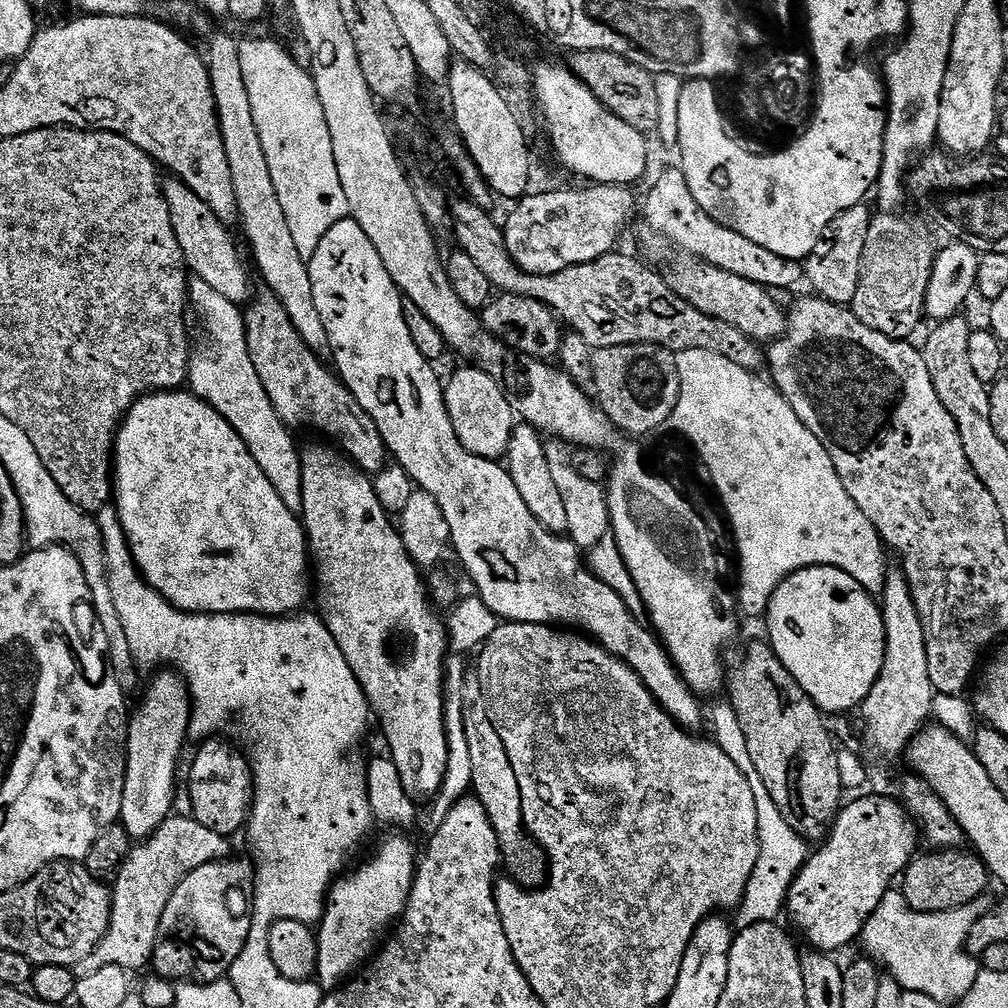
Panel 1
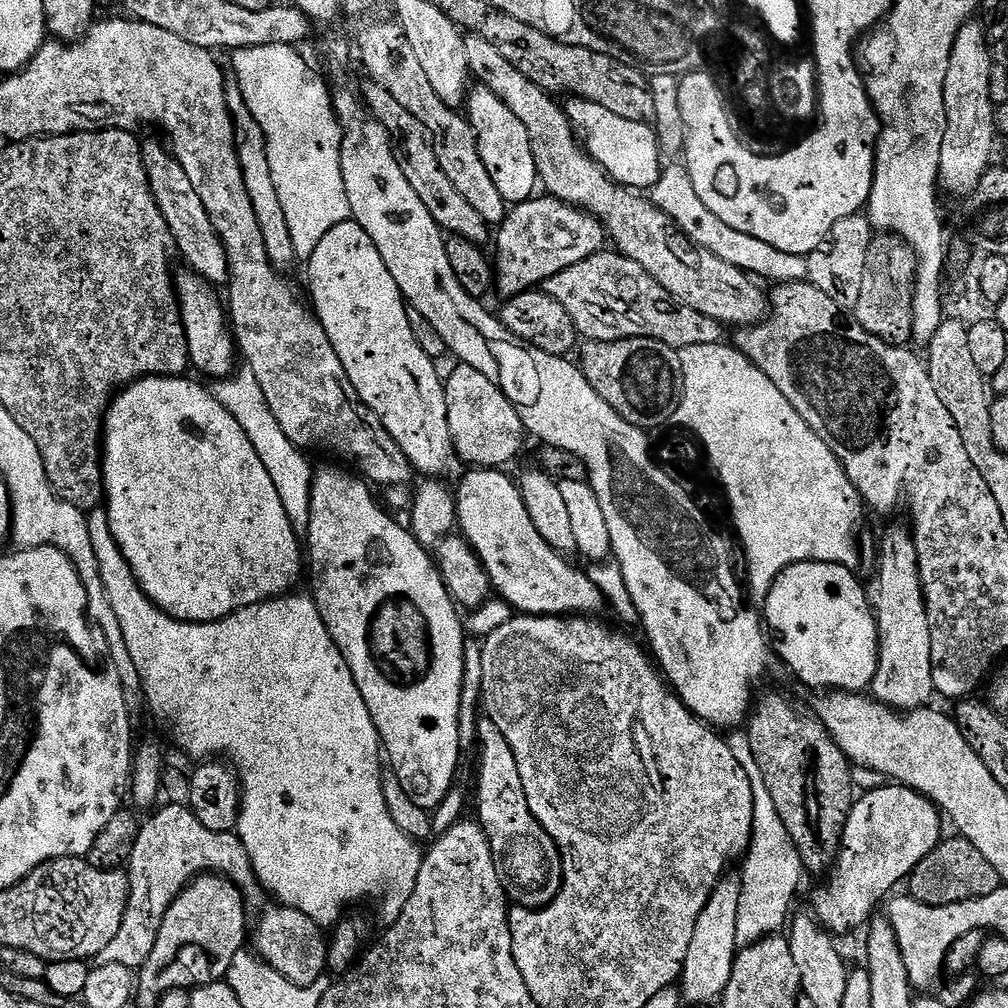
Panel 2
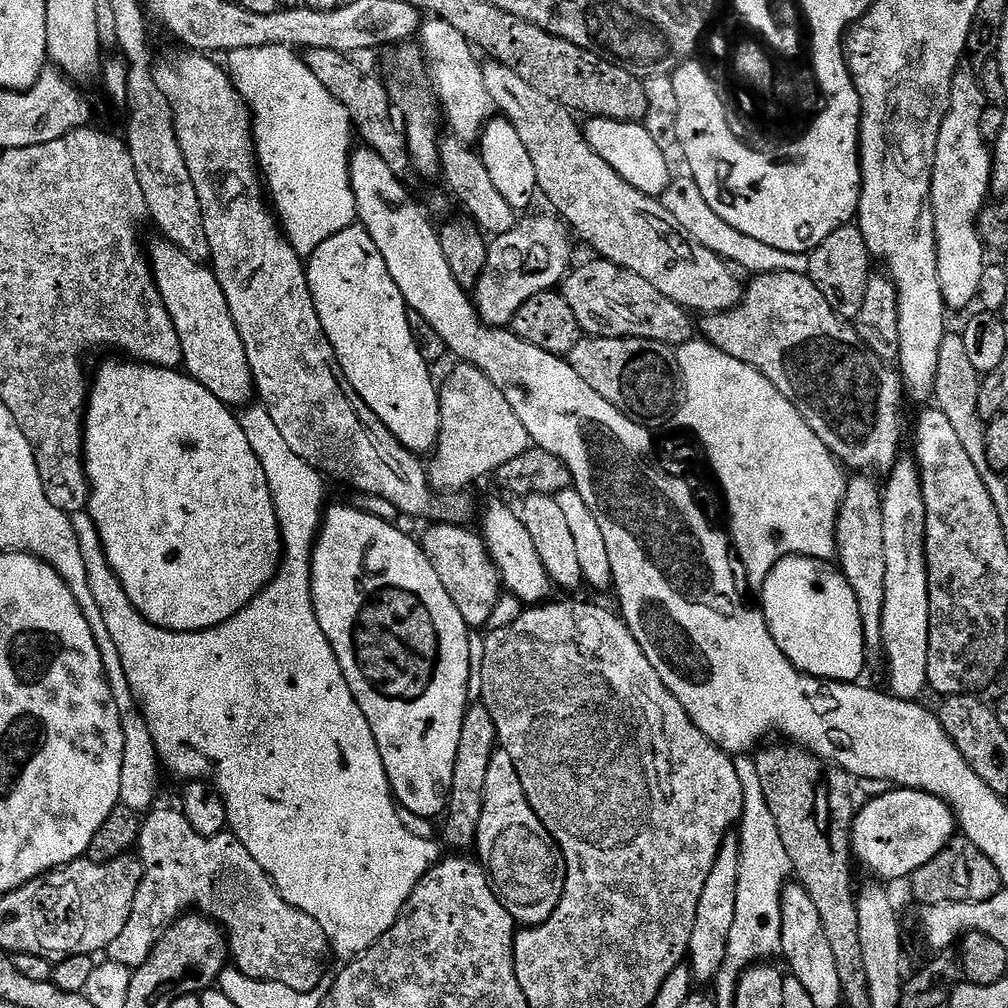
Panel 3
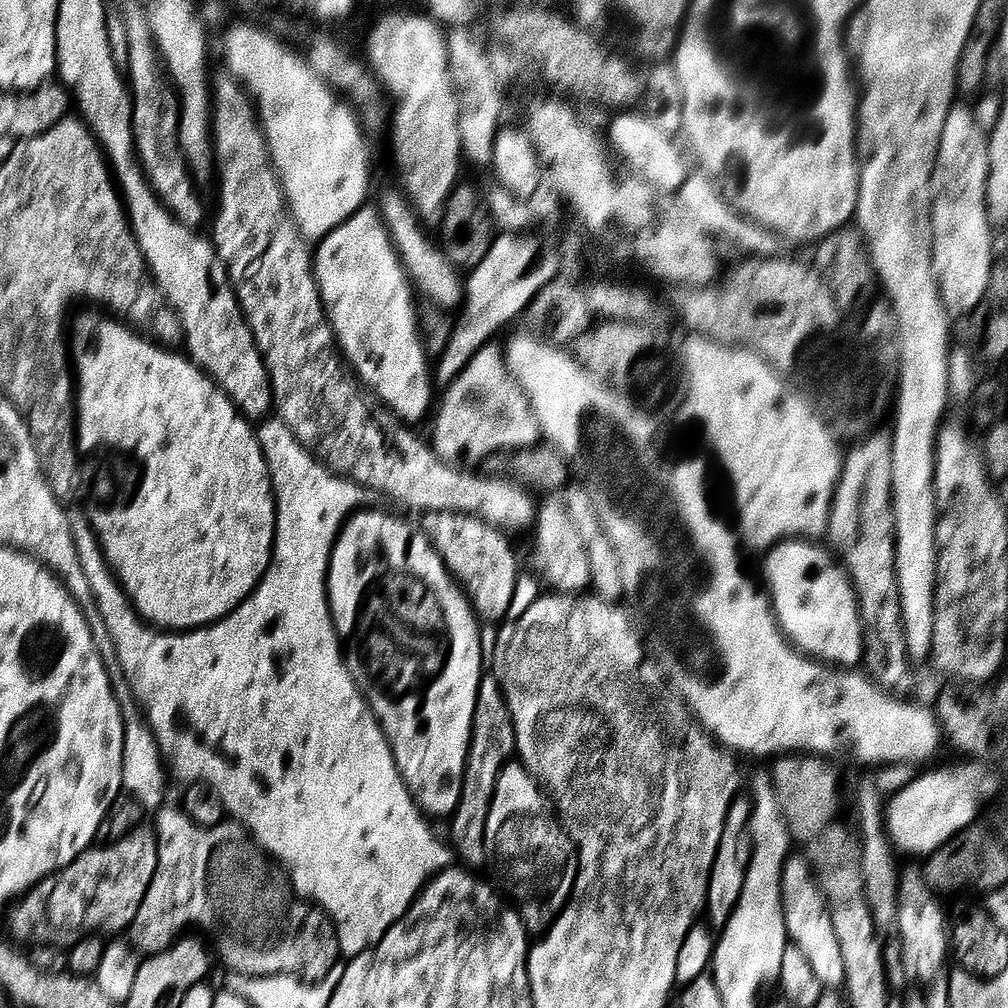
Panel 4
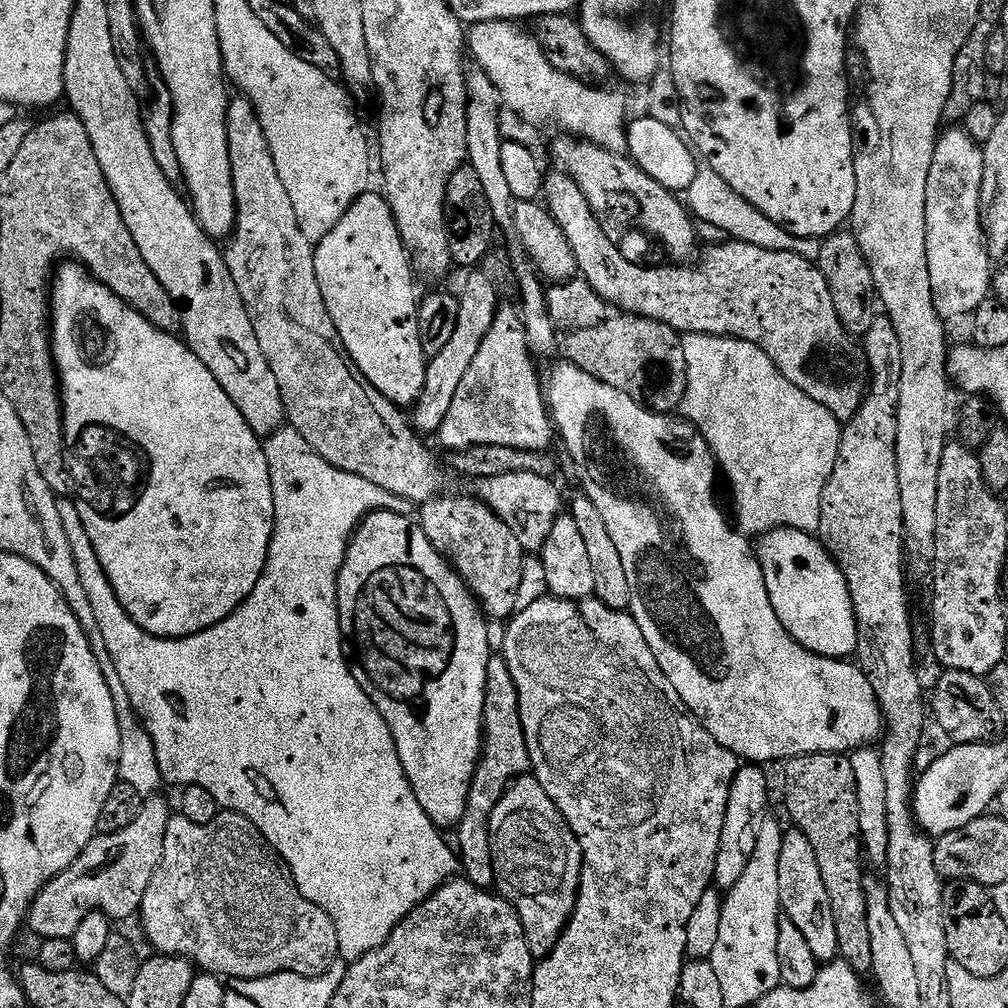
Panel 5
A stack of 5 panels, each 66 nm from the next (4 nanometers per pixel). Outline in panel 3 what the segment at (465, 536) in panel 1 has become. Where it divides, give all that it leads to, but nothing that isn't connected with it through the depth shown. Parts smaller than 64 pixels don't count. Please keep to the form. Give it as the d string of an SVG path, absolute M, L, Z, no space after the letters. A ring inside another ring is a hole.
M353 226L326 238L322 246L307 261L308 285L318 310L318 318L324 333L340 355L345 374L350 378L354 390L382 418L387 428L418 454L431 453L440 439L440 394L438 384L432 381L432 372L416 345L412 324L408 321L410 309L404 301L375 238L368 228ZM496 500L484 512L484 528L482 527L484 543L492 553L492 561L500 567L500 578L503 587L509 593L517 595L525 605L535 606L549 599L548 591L554 585L553 577L544 565L530 530L524 525L523 519L508 504Z

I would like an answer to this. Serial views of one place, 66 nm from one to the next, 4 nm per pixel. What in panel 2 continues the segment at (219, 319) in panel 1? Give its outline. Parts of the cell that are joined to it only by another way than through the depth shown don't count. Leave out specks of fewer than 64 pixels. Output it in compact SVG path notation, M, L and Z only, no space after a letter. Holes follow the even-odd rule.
M250 374L245 375L245 380L236 380L233 384L220 382L215 385L214 395L222 406L234 414L238 426L246 430L246 438L258 450L258 458L262 458L262 466L270 470L270 478L274 478L274 486L278 490L278 498L282 500L282 507L290 518L292 527L297 530L307 529L310 522L310 498L312 497L312 477L314 475L313 465L308 465L308 460L303 451L282 434L282 426L270 414L270 406L266 402L266 394L262 394L262 386L258 386L258 378Z

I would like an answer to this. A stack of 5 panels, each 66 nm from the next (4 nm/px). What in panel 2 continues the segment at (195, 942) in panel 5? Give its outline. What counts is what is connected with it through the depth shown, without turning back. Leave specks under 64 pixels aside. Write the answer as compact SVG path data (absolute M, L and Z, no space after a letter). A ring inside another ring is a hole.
M180 804L157 807L151 813L153 816L141 823L138 842L134 842L132 856L126 865L128 905L122 928L118 930L118 934L114 934L114 942L110 942L106 950L102 950L98 957L99 963L121 964L133 970L140 969L154 950L154 942L158 938L158 930L162 926L166 910L170 910L180 891L187 888L197 876L227 876L248 898L262 892L262 885L252 869L250 854L246 854L246 846L242 846L239 835L235 831L206 830L206 826L198 822L192 809ZM283 906L275 907L266 909L257 924L255 921L255 955L259 956L275 972L282 974L282 978L289 985L296 984L297 989L321 983L322 977L320 975L328 968L329 941L326 939L325 929L316 924L314 918L302 914L302 910Z

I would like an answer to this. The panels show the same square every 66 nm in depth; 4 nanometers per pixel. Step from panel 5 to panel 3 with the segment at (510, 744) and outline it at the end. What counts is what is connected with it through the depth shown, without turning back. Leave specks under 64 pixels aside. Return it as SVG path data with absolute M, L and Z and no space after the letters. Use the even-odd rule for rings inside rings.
M473 703L468 709L462 722L462 742L458 742L458 762L454 766L454 782L452 792L448 796L448 806L446 817L448 821L444 824L443 843L449 844L449 849L456 850L459 844L475 845L478 834L478 822L482 822L482 806L484 805L484 795L486 794L486 772L490 770L490 760L498 747L498 735L496 733L496 722L492 716L491 707L487 703Z

